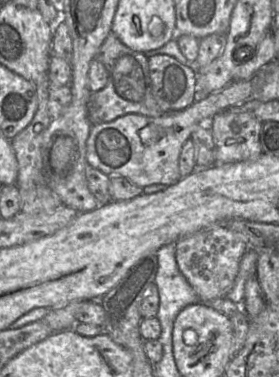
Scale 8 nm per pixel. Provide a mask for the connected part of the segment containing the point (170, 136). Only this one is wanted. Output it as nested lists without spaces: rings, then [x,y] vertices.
[[[259,73],[251,80],[233,81],[221,91],[198,97],[194,103],[178,112],[164,113],[156,118],[140,114],[126,114],[107,123],[92,125],[86,144],[86,161],[89,166],[100,170],[107,176],[123,176],[141,188],[153,184],[173,185],[182,179],[179,171],[179,156],[184,143],[191,137],[193,131],[200,125],[209,123],[216,114],[253,99],[258,79]]]

